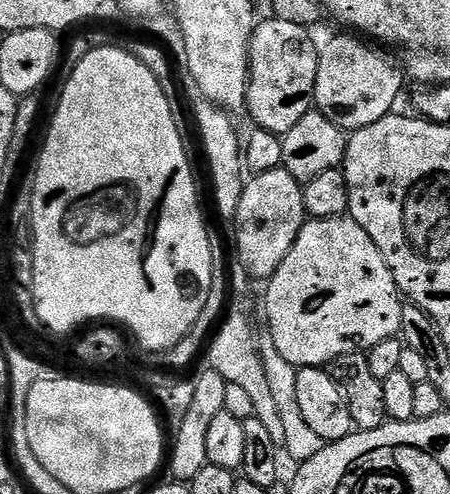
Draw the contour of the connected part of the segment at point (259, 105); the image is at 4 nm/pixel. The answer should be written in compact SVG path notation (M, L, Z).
M276 16L258 21L250 42L250 80L247 95L247 111L249 110L250 116L253 117L254 127L284 136L291 132L291 128L295 128L295 124L299 124L299 120L303 120L303 116L309 114L317 62L315 48L313 50L311 45L305 45L311 38L307 32L310 31L304 25L287 22Z

